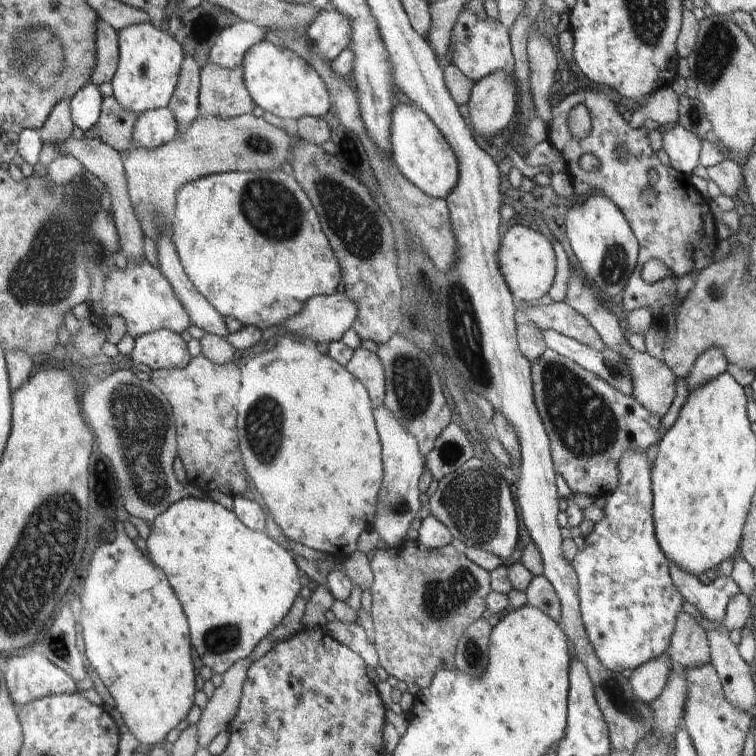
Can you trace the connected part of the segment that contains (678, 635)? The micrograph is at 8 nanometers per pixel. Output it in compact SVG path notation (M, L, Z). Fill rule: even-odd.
M684 611L679 613L667 650L671 662L678 662L686 669L697 669L711 664L710 653L707 632L694 617Z

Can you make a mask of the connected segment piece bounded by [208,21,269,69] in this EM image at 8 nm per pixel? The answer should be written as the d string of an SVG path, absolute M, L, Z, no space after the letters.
M238 21L235 25L225 27L209 52L208 62L225 69L237 67L246 51L253 44L264 41L268 33L267 27L259 27L248 21Z

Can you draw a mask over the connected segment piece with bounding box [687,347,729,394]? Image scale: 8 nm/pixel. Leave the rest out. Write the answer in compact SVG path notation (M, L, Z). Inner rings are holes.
M718 347L706 349L692 366L687 376L689 394L719 374L727 372L728 361Z

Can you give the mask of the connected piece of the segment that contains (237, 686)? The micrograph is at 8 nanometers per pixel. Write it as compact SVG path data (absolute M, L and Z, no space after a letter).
M251 658L234 663L223 675L222 684L216 687L214 694L203 708L199 728L199 749L207 748L210 741L218 734L228 732L230 722L238 714L239 702L243 693L243 682Z

